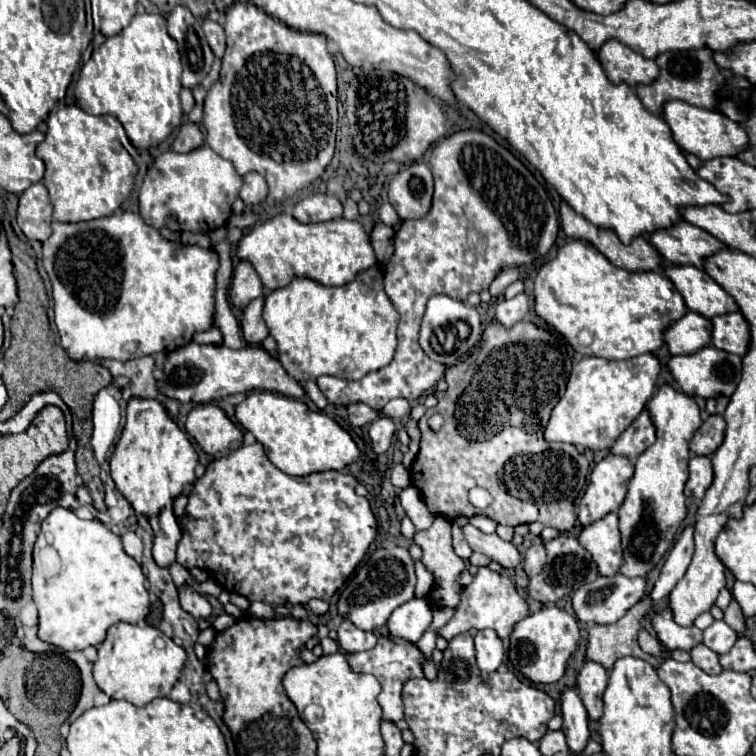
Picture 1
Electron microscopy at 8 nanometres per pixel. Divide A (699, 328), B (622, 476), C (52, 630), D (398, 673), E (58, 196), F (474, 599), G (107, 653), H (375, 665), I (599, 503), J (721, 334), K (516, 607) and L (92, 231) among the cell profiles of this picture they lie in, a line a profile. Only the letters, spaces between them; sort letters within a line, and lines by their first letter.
A
B I
C
D H
E
F K
G
J
L

